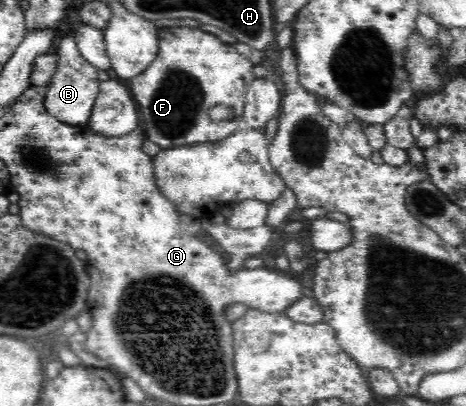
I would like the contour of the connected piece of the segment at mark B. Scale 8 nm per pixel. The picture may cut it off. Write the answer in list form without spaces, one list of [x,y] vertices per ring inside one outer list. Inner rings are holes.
[[[72,32],[64,35],[58,45],[56,55],[58,56],[58,67],[55,68],[55,75],[52,76],[50,83],[47,85],[43,105],[46,106],[48,114],[53,115],[68,126],[77,128],[81,124],[86,124],[88,119],[92,117],[92,109],[94,109],[99,94],[99,69],[92,65],[92,62],[82,57]]]

